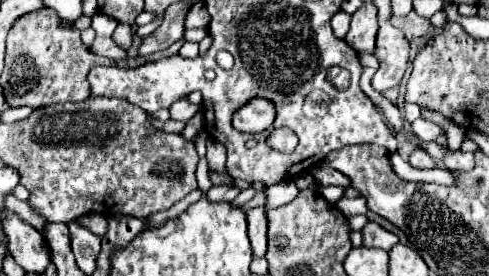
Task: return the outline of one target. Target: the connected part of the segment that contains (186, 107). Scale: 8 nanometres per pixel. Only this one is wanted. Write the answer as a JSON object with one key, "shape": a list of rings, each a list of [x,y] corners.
{"shape":[[[187,97],[175,101],[175,103],[169,107],[171,119],[175,119],[175,121],[189,121],[191,117],[195,117],[195,115],[199,113],[199,109],[201,109],[201,107],[195,105],[195,103],[191,103]]]}

